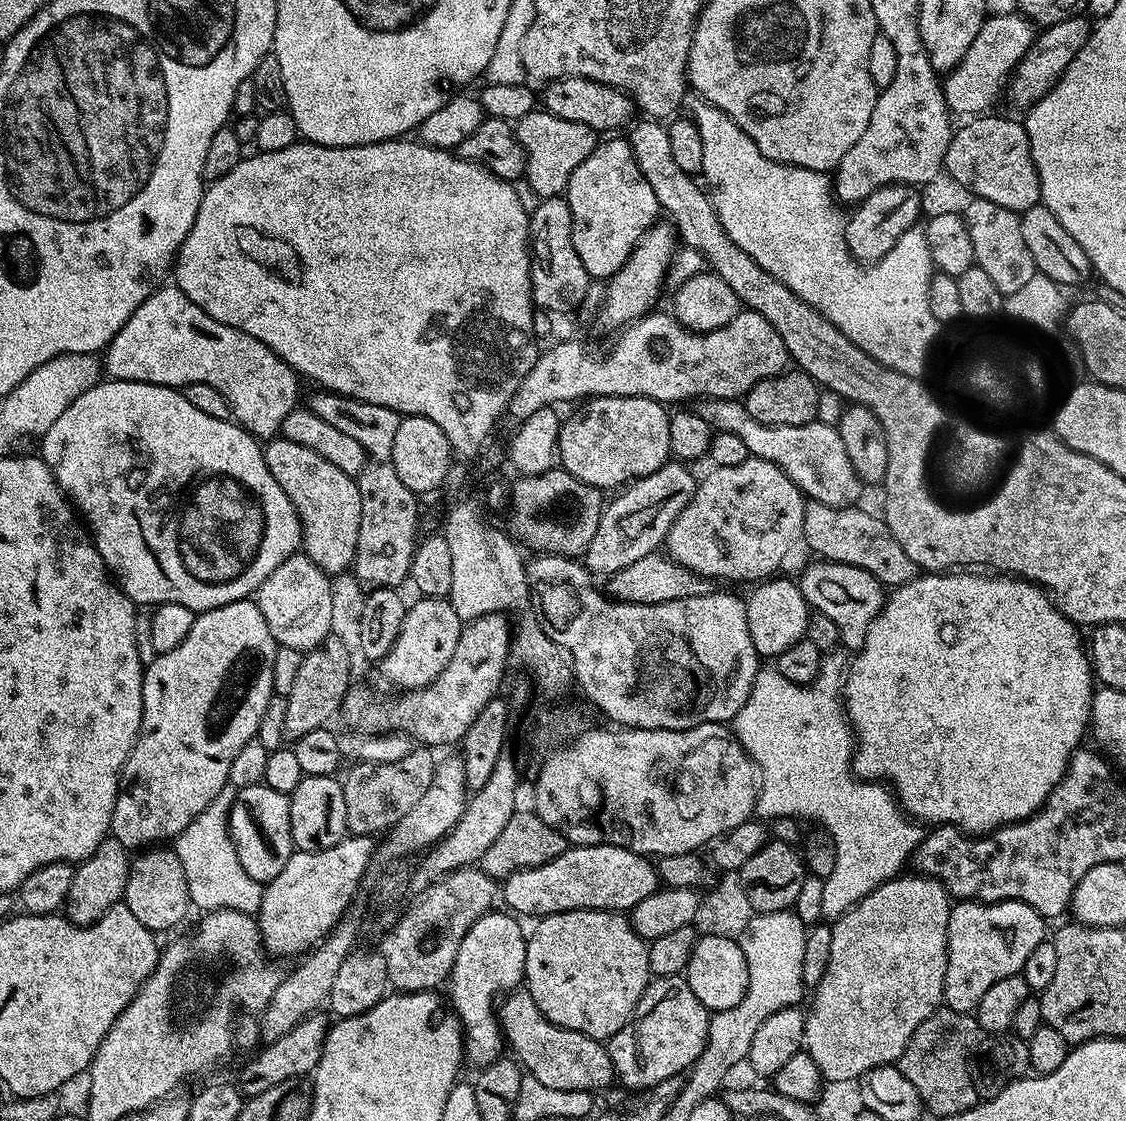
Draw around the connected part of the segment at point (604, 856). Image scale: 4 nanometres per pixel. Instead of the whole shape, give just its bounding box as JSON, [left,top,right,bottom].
[502,844,660,918]

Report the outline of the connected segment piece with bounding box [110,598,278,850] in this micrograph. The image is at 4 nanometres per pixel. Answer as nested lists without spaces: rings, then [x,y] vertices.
[[[249,598],[199,613],[194,626],[190,626],[190,634],[186,634],[186,638],[182,638],[179,646],[174,646],[174,650],[161,652],[152,658],[156,660],[147,661],[142,682],[140,733],[136,735],[136,745],[132,748],[128,761],[124,764],[124,771],[120,773],[120,791],[116,793],[116,805],[110,829],[111,839],[122,842],[122,846],[126,846],[129,850],[140,850],[145,846],[156,846],[161,842],[171,841],[179,836],[182,830],[186,830],[186,826],[190,826],[190,822],[194,822],[194,818],[198,814],[202,814],[202,810],[206,810],[206,806],[210,806],[210,802],[214,802],[214,798],[218,798],[218,794],[229,783],[230,762],[234,762],[234,754],[238,754],[238,750],[242,750],[242,746],[246,746],[246,742],[255,740],[258,722],[262,722],[262,714],[266,711],[266,702],[270,702],[270,698],[274,695],[272,679],[274,678],[274,654],[277,647],[275,638],[270,634],[270,626],[266,626],[266,618],[262,618],[262,610],[256,605],[255,599]]]

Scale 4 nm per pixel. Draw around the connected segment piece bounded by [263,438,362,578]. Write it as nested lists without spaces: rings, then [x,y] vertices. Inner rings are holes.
[[[283,438],[269,439],[263,445],[266,466],[270,466],[270,474],[274,474],[274,482],[282,486],[286,498],[294,506],[294,510],[300,519],[300,531],[302,533],[302,552],[318,566],[327,572],[329,577],[336,577],[340,573],[347,573],[351,569],[356,557],[358,546],[358,530],[362,526],[362,498],[353,477],[343,473],[342,470],[328,462],[321,454],[316,454],[309,447],[298,446]]]

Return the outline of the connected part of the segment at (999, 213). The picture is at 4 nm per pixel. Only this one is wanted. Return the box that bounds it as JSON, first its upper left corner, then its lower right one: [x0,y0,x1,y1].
[962,196,1038,298]

